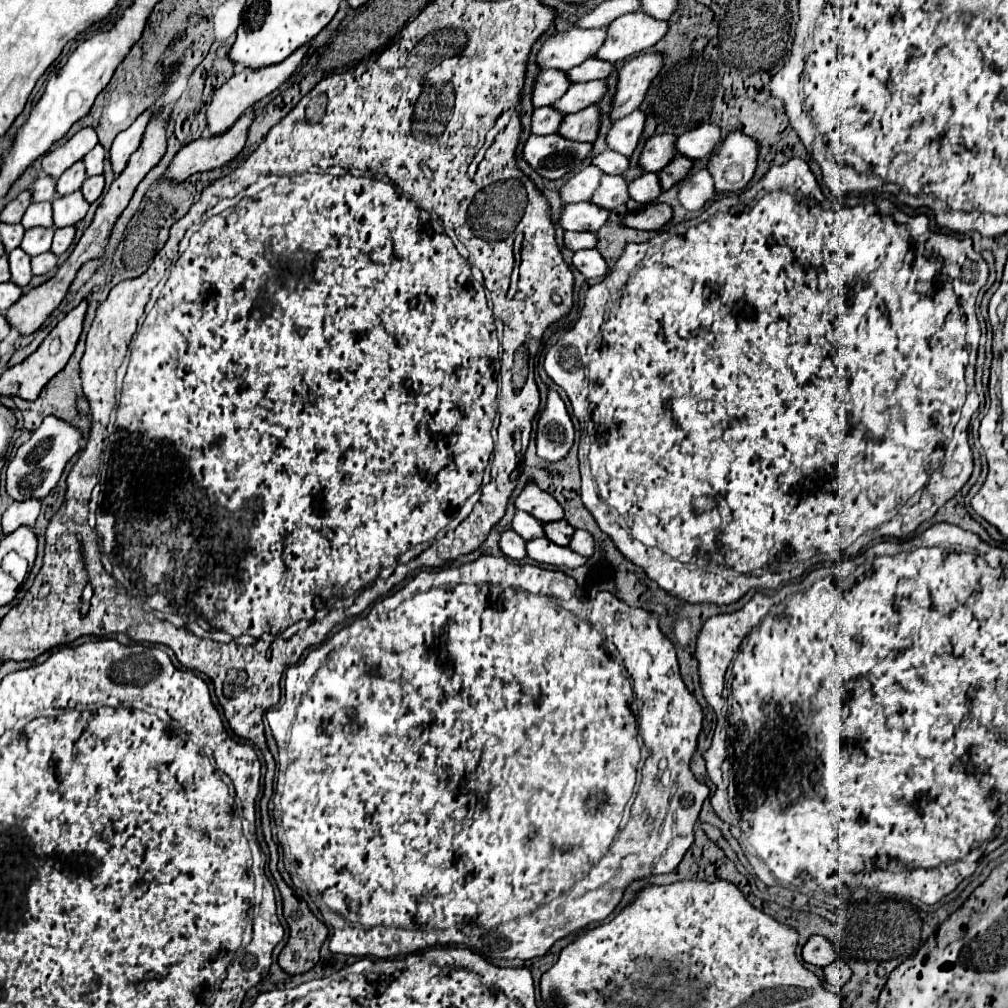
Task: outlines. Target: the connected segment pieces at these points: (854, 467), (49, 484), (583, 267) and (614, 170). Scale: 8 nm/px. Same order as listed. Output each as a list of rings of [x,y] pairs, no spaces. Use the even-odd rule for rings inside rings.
[[[790,159],[780,167],[772,167],[752,187],[716,199],[702,211],[700,217],[682,221],[678,225],[670,225],[662,233],[664,241],[662,235],[658,235],[652,241],[630,243],[626,247],[620,263],[604,277],[604,281],[590,287],[590,291],[586,293],[586,303],[580,321],[570,331],[560,335],[560,339],[546,351],[544,359],[544,369],[550,375],[550,379],[568,393],[568,399],[572,397],[570,399],[572,411],[578,417],[581,431],[585,431],[584,426],[590,420],[586,427],[592,439],[590,465],[586,459],[588,447],[580,445],[578,453],[582,473],[582,501],[588,507],[588,511],[592,511],[600,529],[612,537],[614,545],[622,551],[622,555],[626,555],[632,563],[640,565],[650,579],[654,579],[668,593],[678,595],[690,603],[704,601],[732,603],[738,601],[752,587],[778,589],[784,581],[800,577],[808,569],[806,567],[808,559],[818,553],[830,555],[832,559],[844,559],[848,549],[866,533],[874,535],[874,539],[884,535],[900,539],[904,539],[906,535],[914,535],[922,523],[930,521],[936,515],[936,511],[964,487],[964,483],[972,475],[972,453],[968,445],[970,415],[960,417],[960,409],[966,400],[965,368],[968,363],[966,341],[972,345],[968,369],[974,369],[974,349],[980,339],[980,323],[976,319],[974,303],[978,291],[984,287],[988,279],[988,263],[980,253],[972,249],[972,239],[956,239],[942,233],[934,233],[934,239],[930,239],[928,243],[932,253],[936,253],[934,259],[934,255],[930,255],[930,251],[926,251],[926,247],[922,247],[922,243],[912,237],[908,223],[896,223],[892,211],[882,213],[876,201],[848,209],[844,207],[834,209],[832,201],[824,197],[820,185],[816,183],[814,173],[810,171],[804,159]],[[958,301],[962,303],[966,315],[966,327],[962,323],[962,309]],[[608,303],[610,309],[604,323],[602,315]],[[600,327],[602,339],[598,343],[598,349],[594,351],[594,341]],[[618,513],[624,517],[626,525],[630,527],[636,539],[630,535]],[[772,561],[776,563],[776,567],[768,567]]]
[[[48,415],[42,421],[42,425],[32,433],[32,437],[18,447],[16,457],[10,461],[6,469],[8,495],[16,501],[26,501],[30,497],[36,499],[46,497],[56,487],[66,463],[80,451],[80,441],[82,441],[82,431],[76,425],[56,415]]]
[[[594,247],[594,249],[582,249],[576,251],[572,257],[572,265],[582,271],[586,275],[586,279],[592,277],[602,277],[608,271],[608,263],[604,259],[604,255]]]
[[[604,151],[592,159],[596,167],[600,167],[608,175],[622,175],[630,169],[630,159],[626,155],[620,155],[616,151]]]

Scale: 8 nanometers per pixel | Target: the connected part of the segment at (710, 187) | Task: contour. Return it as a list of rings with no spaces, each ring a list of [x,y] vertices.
[[[708,169],[696,171],[696,173],[692,173],[690,177],[686,177],[682,181],[680,203],[688,211],[700,211],[700,209],[704,209],[704,205],[708,201],[712,201],[714,195],[716,195],[716,187],[714,187],[712,173]]]

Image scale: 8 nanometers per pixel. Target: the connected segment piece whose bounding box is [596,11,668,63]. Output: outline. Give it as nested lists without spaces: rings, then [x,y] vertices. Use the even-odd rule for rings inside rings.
[[[644,11],[628,13],[614,23],[608,25],[608,37],[598,51],[598,59],[610,59],[610,63],[618,63],[628,59],[634,53],[646,51],[656,45],[668,33],[668,21],[654,19]]]

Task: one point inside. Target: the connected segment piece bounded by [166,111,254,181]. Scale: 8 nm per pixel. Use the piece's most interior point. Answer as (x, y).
(207, 153)

